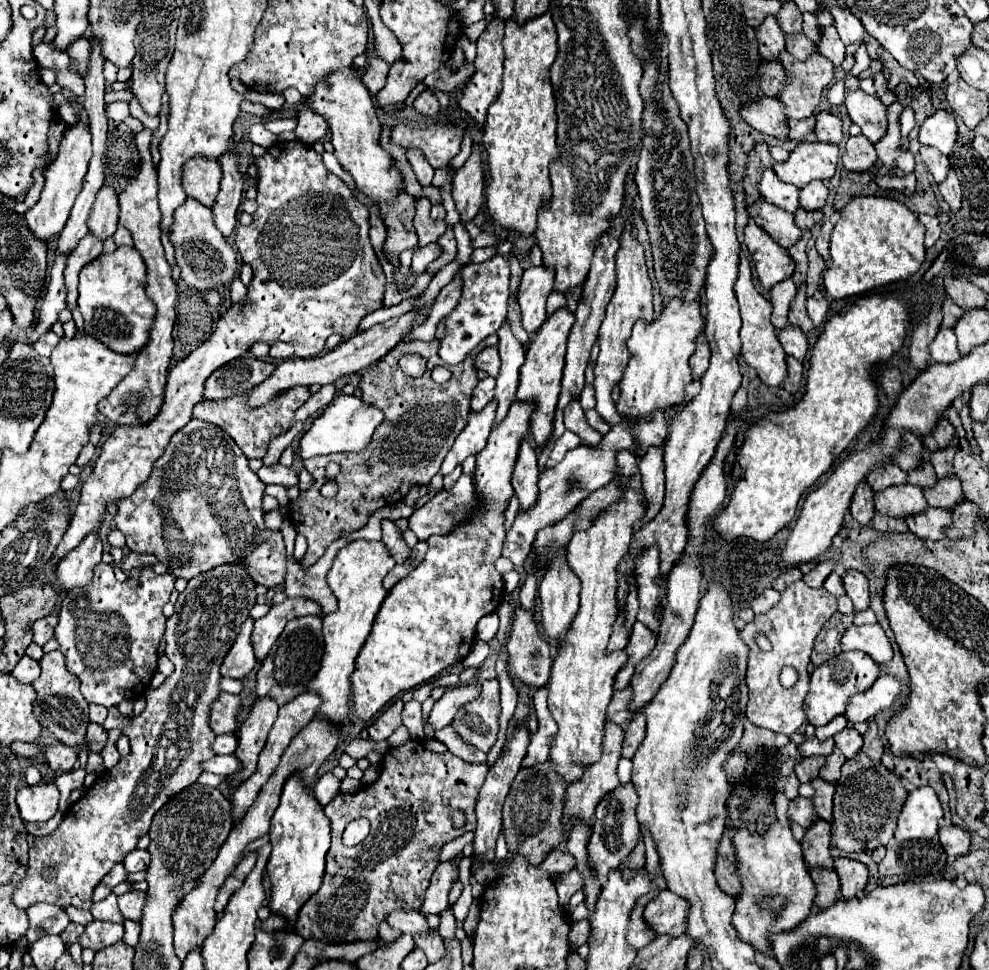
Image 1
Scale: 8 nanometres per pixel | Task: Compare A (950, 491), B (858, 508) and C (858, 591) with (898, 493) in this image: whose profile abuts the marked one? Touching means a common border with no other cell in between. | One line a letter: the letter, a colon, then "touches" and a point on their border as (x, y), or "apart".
A: touches (924, 496)
B: touches (873, 502)
C: apart

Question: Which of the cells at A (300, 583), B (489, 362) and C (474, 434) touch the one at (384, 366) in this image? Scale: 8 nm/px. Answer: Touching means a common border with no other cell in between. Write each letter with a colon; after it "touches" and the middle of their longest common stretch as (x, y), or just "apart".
A: touches (319, 558)
B: touches (479, 352)
C: touches (454, 442)

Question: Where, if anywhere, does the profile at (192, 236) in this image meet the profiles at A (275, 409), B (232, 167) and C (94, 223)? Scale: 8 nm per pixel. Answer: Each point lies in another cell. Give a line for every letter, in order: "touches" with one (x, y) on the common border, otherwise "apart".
A: apart
B: touches (216, 225)
C: apart

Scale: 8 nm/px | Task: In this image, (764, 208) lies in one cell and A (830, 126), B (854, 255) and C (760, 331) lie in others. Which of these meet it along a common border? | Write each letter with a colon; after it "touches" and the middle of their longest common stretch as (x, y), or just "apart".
A: apart
B: apart
C: apart

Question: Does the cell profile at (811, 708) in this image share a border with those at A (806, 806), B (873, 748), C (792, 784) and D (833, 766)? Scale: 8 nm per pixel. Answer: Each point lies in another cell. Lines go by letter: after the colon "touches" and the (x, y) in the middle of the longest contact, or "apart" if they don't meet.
A: apart
B: apart
C: apart
D: apart

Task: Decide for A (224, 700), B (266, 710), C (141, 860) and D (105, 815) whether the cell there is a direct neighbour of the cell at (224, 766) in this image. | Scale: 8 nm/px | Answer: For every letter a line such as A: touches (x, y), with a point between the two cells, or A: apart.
A: apart
B: touches (240, 765)
C: apart
D: touches (203, 762)

